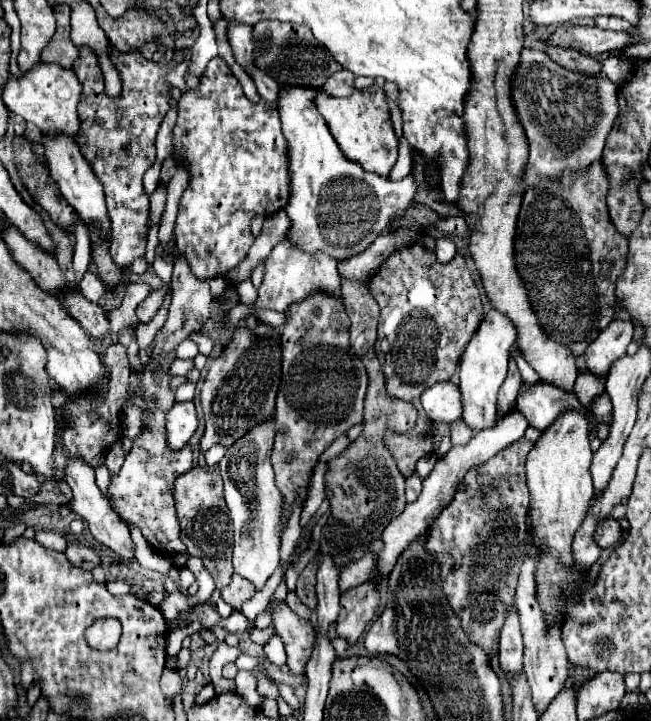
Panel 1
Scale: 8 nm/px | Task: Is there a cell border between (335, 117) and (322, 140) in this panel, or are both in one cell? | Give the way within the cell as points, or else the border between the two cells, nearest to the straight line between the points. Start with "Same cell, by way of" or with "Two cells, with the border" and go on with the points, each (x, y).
Two cells, with the border (313, 101), (320, 117), (323, 117), (323, 120), (327, 123), (329, 132), (331, 132), (334, 141), (337, 142), (345, 156)

